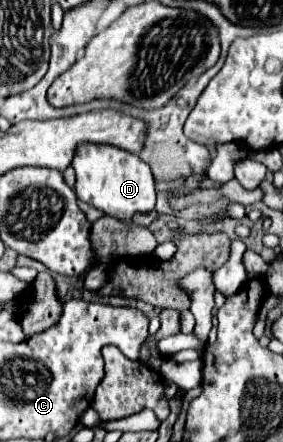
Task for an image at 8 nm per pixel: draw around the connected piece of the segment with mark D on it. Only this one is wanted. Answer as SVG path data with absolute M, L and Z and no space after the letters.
M79 143L71 167L77 173L75 193L81 201L105 211L111 217L129 221L135 211L155 209L155 181L149 165L141 161L135 153L99 145L99 143Z

